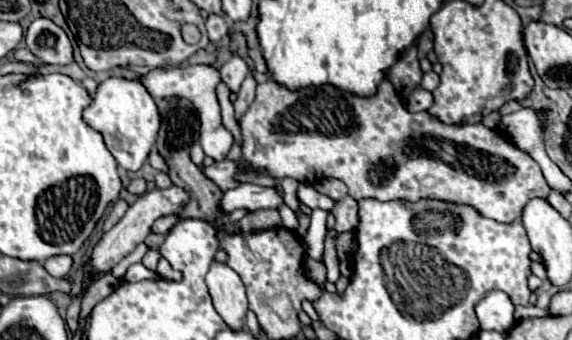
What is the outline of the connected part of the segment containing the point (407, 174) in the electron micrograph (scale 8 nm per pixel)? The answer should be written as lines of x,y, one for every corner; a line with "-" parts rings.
384,78
378,86
378,94
374,94
374,98
362,98
362,96
356,96
356,94
350,94
346,90
338,90
330,84
326,86
310,86
306,90
286,90
286,86
278,86
278,82
266,82
266,84
258,84
256,88
256,100
252,102
250,110
242,116
242,122
240,122
240,128
242,128
242,162
246,162
248,166
246,168
238,168
234,160
224,160
224,162
214,162
212,166
202,166
202,174
212,180
222,192
234,188
234,186
240,186
236,184
236,180
232,180
236,176
236,172
268,172
272,178
276,180
282,180
286,176
290,178
296,178
298,182
302,184
314,184
316,180
322,180
324,176
326,178
338,178
342,180
346,186
348,186
348,192
354,200
360,200
360,198
376,198
376,200
410,200
410,202
416,202
420,198
440,198
440,200
446,200
446,202
456,202
456,204
468,204
468,206
474,206
482,216
488,216
492,220
498,220
498,222
512,222
512,220
518,220
522,216
522,208
524,204
534,198
534,196
540,196
540,198
546,198
548,192
550,192
550,186
546,184
544,176
542,176
542,170
538,166
538,162
534,162
526,152
518,150
502,130
498,128
486,128
482,122
480,124
444,124
444,122
438,122
438,118
434,118
432,114
428,112
408,112
402,104
402,98
398,96
398,92
394,90
394,86
390,86
390,80

